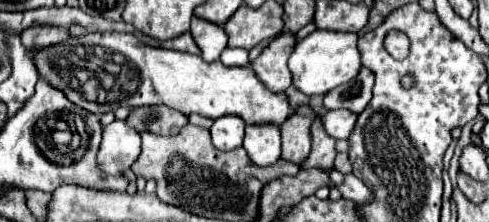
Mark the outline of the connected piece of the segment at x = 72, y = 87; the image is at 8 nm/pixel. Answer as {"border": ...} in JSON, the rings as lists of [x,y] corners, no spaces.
{"border":[[[102,32],[80,38],[68,38],[58,46],[32,54],[40,76],[54,88],[62,90],[70,102],[92,112],[114,112],[120,106],[158,106],[166,104],[182,114],[200,114],[206,118],[220,118],[226,114],[240,116],[248,126],[274,124],[282,126],[294,114],[284,92],[274,94],[262,86],[256,74],[246,68],[228,68],[220,60],[204,62],[200,56],[186,52],[150,48],[134,34]]]}

